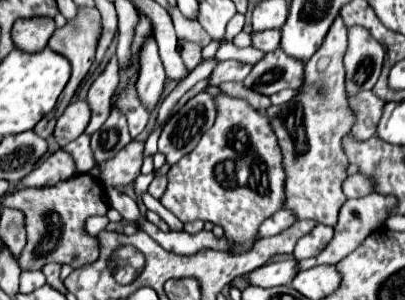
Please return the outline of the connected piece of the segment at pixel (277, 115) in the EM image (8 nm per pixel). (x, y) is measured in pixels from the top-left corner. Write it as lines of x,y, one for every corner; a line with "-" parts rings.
337,17
321,49
305,65
305,85
301,87
301,93
285,105
271,105
267,109
283,151
283,165
287,171
287,209
293,209
299,219
315,219
325,225
337,223
339,209
347,201
341,185
347,179
349,161
343,153
341,139
349,133
349,125
353,125
353,113
347,105
345,93
345,49
347,27
341,17

